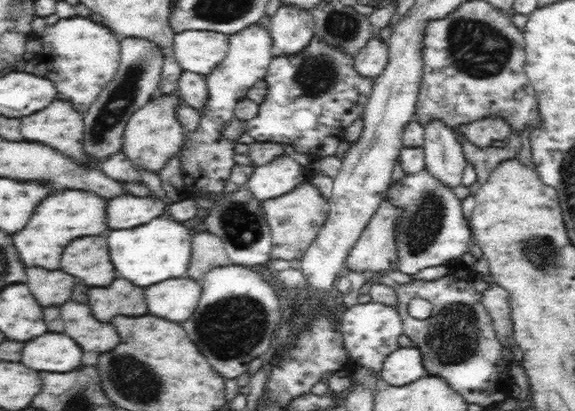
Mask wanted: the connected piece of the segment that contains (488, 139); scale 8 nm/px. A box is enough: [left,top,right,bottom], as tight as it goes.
[455,117,512,149]

